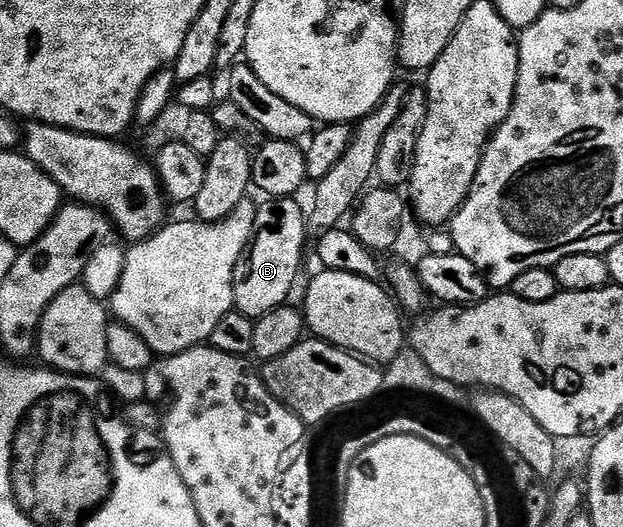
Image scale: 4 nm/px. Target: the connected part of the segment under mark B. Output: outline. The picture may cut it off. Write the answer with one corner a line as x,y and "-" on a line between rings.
296,197
275,198
262,201
257,207
257,219
253,229
253,239
249,247
239,260
233,277
233,304
238,314
245,314
251,319
262,318
267,312
286,305
290,301
289,293
297,282
297,273
303,270
303,257
301,253
305,250
305,228
307,229
306,211
301,211

